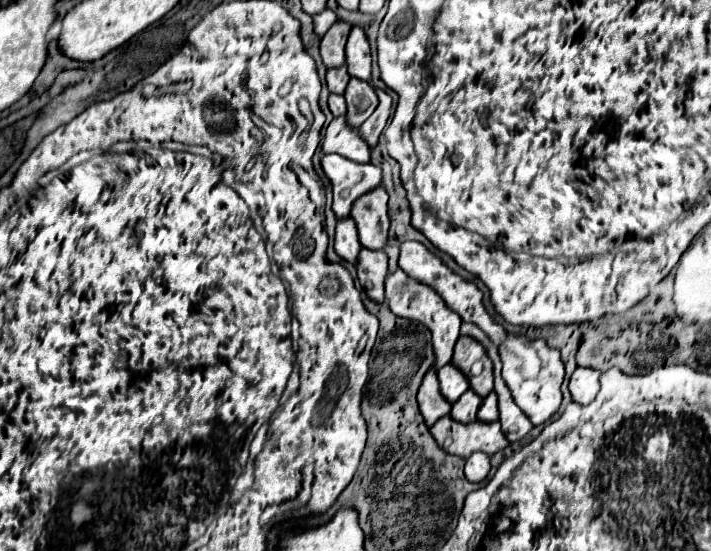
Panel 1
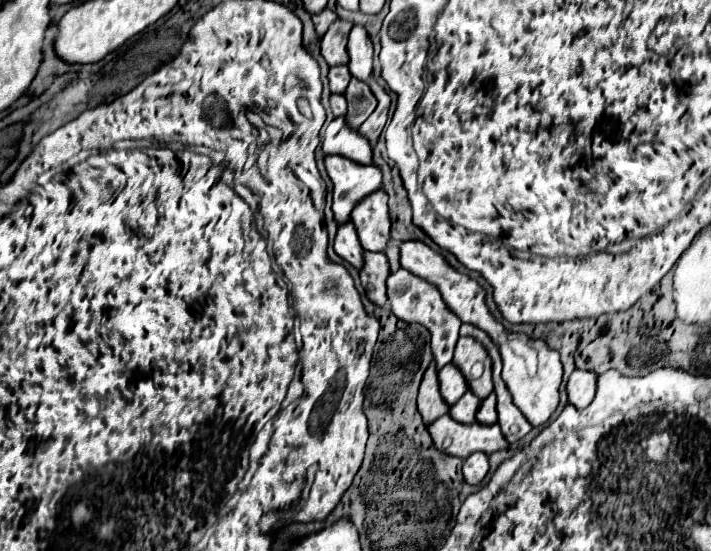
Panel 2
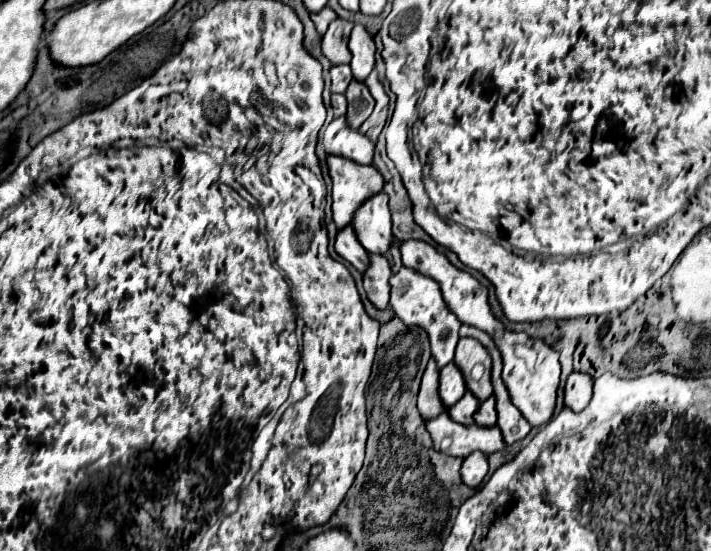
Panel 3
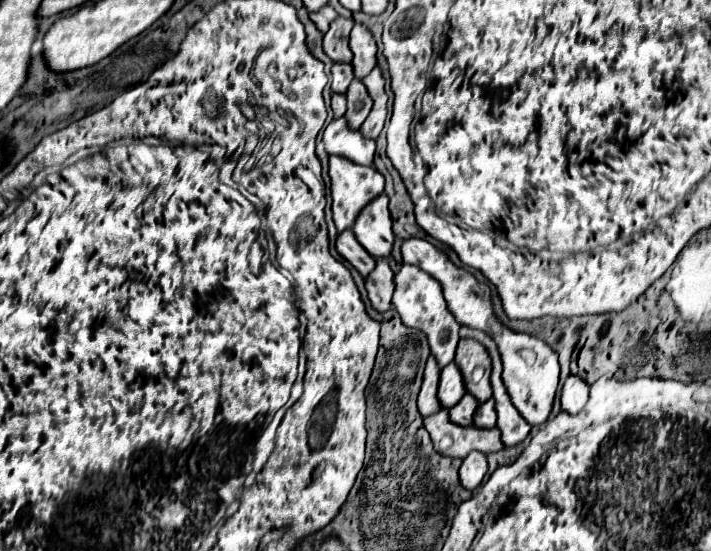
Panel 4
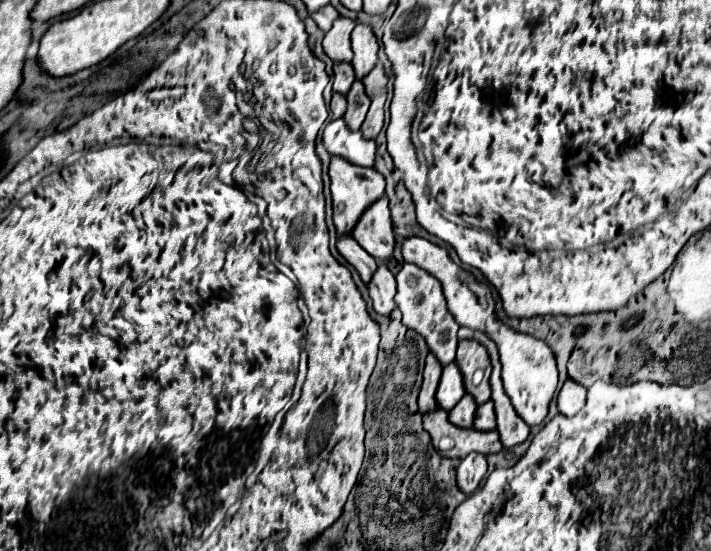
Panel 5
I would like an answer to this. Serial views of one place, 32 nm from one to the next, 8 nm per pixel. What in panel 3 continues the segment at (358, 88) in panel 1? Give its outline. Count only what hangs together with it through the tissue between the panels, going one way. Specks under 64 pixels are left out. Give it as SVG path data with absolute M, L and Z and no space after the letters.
M352 80L348 90L346 90L346 98L348 98L348 126L352 130L358 130L362 126L362 122L372 114L376 100L372 98L368 86L364 82Z

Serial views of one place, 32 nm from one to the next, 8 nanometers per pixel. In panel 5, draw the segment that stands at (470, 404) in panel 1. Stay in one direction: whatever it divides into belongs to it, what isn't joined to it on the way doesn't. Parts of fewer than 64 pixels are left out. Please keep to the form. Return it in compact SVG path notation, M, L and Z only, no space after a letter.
M466 394L452 410L450 410L450 422L460 426L460 428L472 428L472 420L474 420L474 412L476 412L478 404L476 400Z

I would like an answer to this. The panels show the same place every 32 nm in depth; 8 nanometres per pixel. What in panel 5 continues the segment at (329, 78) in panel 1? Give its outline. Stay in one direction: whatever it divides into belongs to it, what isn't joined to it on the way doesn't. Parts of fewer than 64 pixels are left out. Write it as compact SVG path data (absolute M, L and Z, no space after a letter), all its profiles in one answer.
M336 62L334 64L334 92L346 94L348 88L354 82L354 68L348 62Z

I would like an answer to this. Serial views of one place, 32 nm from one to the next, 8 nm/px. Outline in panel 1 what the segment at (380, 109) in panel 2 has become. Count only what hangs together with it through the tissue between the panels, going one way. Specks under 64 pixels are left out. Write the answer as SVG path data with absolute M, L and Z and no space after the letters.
M378 90L378 98L380 98L380 104L378 108L374 110L374 114L358 128L360 136L364 138L364 142L374 148L376 142L378 142L378 136L382 134L386 122L388 122L388 116L390 116L390 108L392 108L392 98L384 92L384 90Z

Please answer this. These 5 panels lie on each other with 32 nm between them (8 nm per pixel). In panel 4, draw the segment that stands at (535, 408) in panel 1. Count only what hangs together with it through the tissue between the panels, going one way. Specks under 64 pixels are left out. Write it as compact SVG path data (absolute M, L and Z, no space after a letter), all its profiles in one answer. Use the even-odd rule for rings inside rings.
M496 328L494 332L490 332L490 336L496 340L500 356L502 356L502 364L504 364L504 372L502 372L502 380L504 386L510 394L512 404L518 408L518 412L522 414L524 420L528 420L530 426L540 426L548 420L550 412L552 412L552 404L554 404L554 396L558 390L558 376L560 376L560 364L558 364L558 354L544 344L542 340L530 336L530 334L522 334L522 332L512 332L510 328ZM520 348L528 348L536 352L536 364L534 366L526 366L524 358L518 354Z

